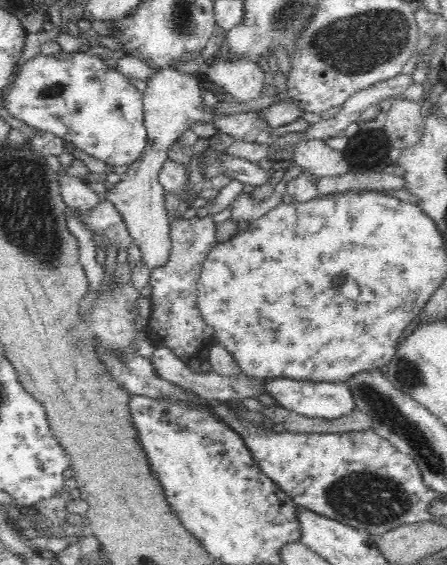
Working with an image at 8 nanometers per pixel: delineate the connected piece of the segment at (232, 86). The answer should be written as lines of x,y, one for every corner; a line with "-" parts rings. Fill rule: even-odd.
216,58
203,69
207,78
223,87
231,100
247,103
262,95
264,72
257,61

